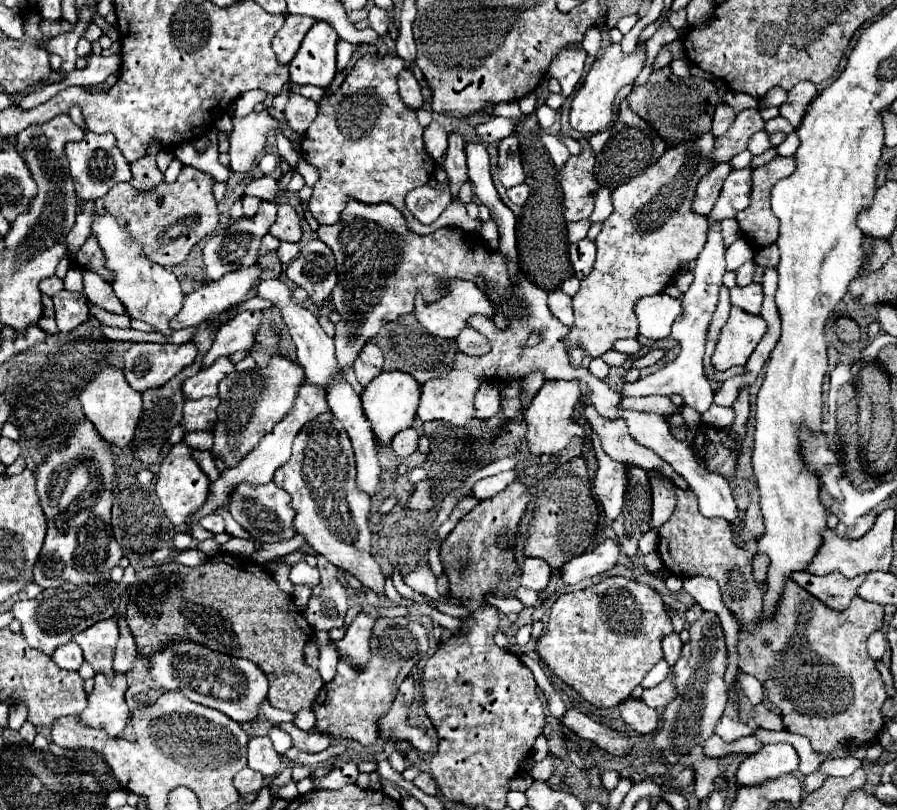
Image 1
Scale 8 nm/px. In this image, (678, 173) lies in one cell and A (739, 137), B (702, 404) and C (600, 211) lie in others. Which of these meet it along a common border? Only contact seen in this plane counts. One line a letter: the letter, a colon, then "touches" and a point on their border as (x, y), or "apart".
A: touches (713, 151)
B: touches (703, 245)
C: touches (612, 208)

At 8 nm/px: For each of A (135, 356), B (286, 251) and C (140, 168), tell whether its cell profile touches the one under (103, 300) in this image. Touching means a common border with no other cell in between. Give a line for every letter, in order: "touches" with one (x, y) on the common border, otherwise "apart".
A: apart
B: apart
C: apart

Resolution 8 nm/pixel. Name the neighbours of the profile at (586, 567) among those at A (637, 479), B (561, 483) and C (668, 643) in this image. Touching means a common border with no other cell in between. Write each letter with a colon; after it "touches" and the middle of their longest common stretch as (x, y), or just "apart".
A: touches (618, 543)
B: touches (572, 558)
C: apart

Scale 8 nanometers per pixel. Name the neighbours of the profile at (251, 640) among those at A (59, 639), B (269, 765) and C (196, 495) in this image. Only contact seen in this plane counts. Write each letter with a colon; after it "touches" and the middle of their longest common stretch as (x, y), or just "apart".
A: touches (135, 577)
B: apart
C: apart

